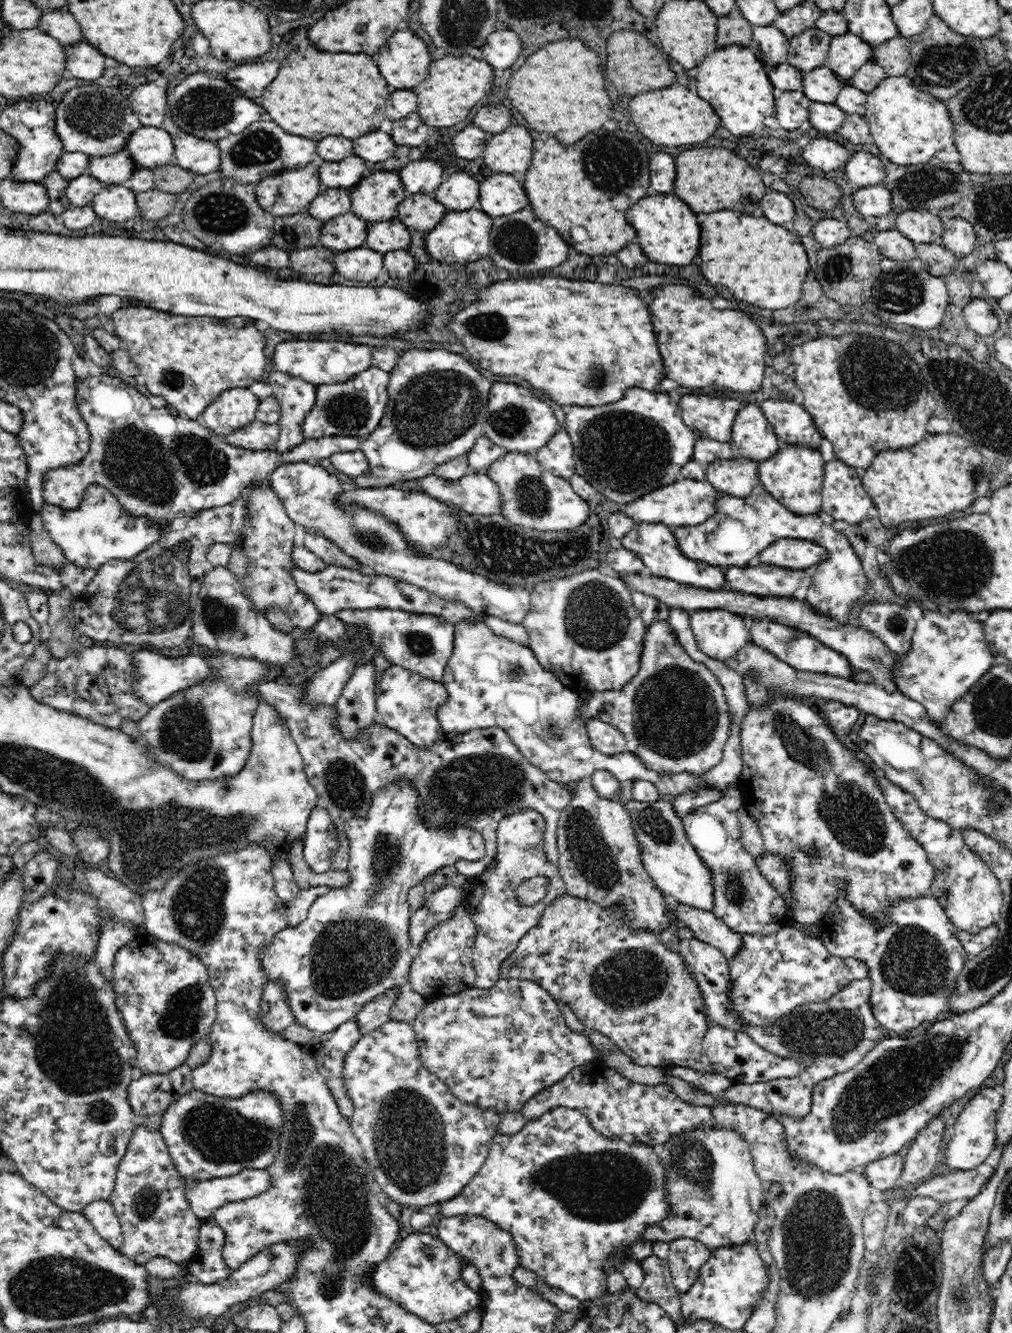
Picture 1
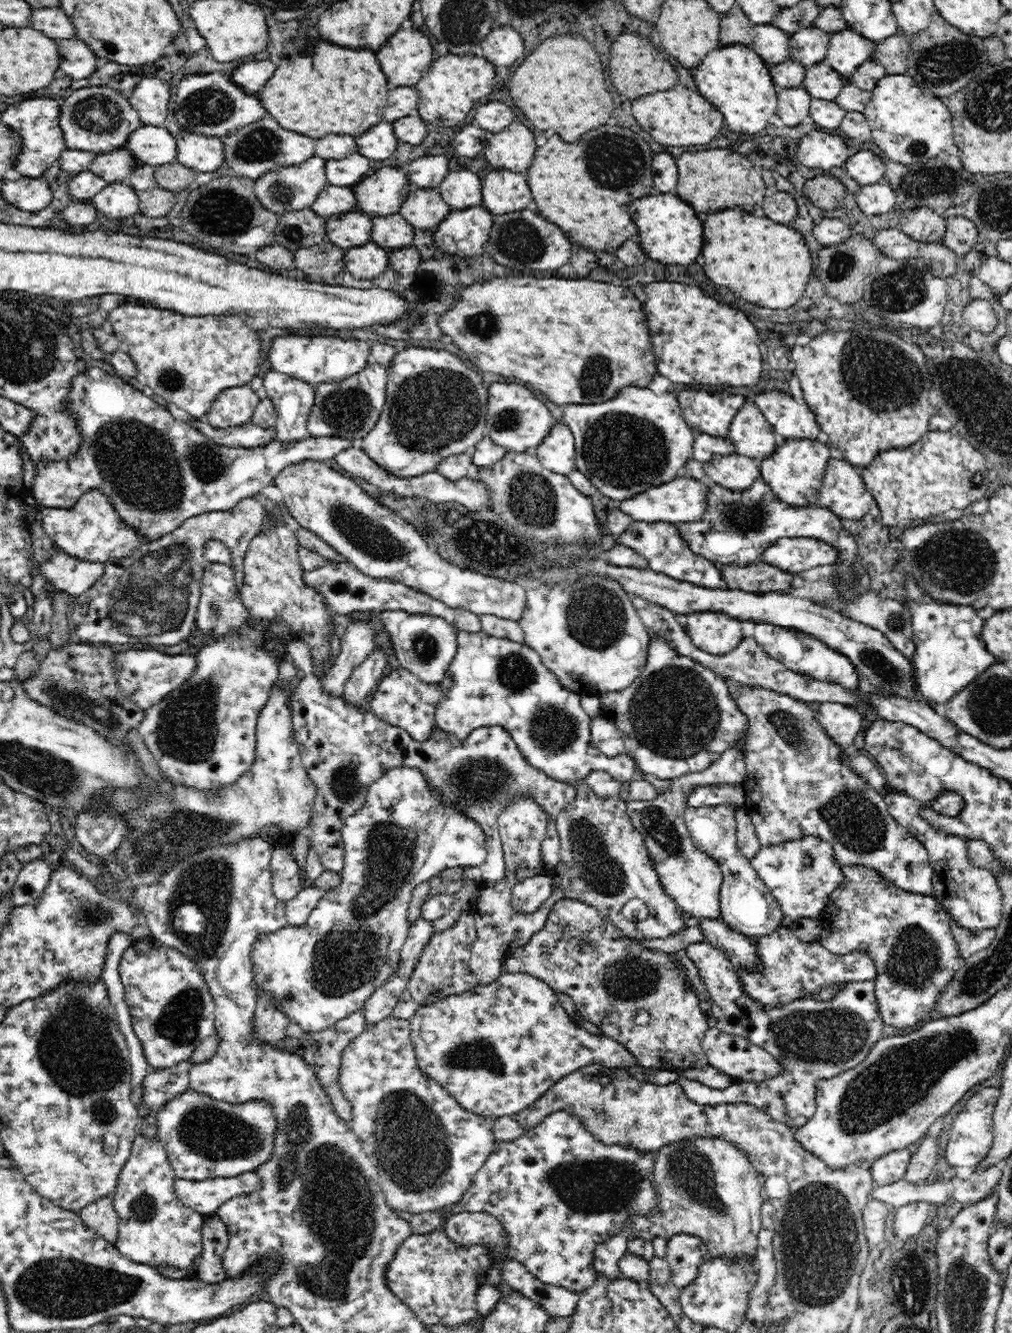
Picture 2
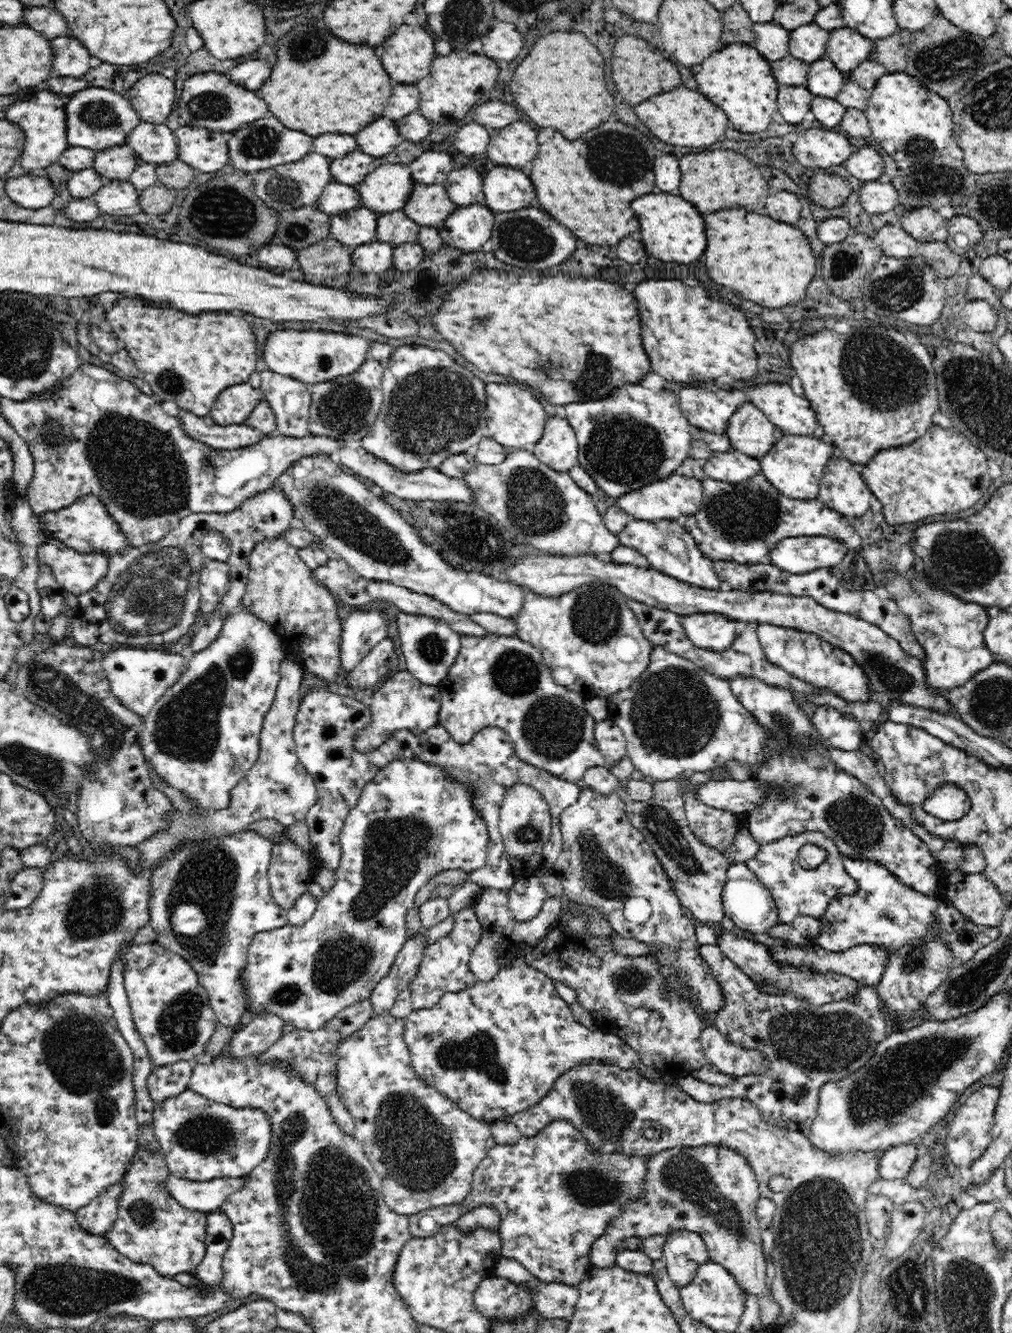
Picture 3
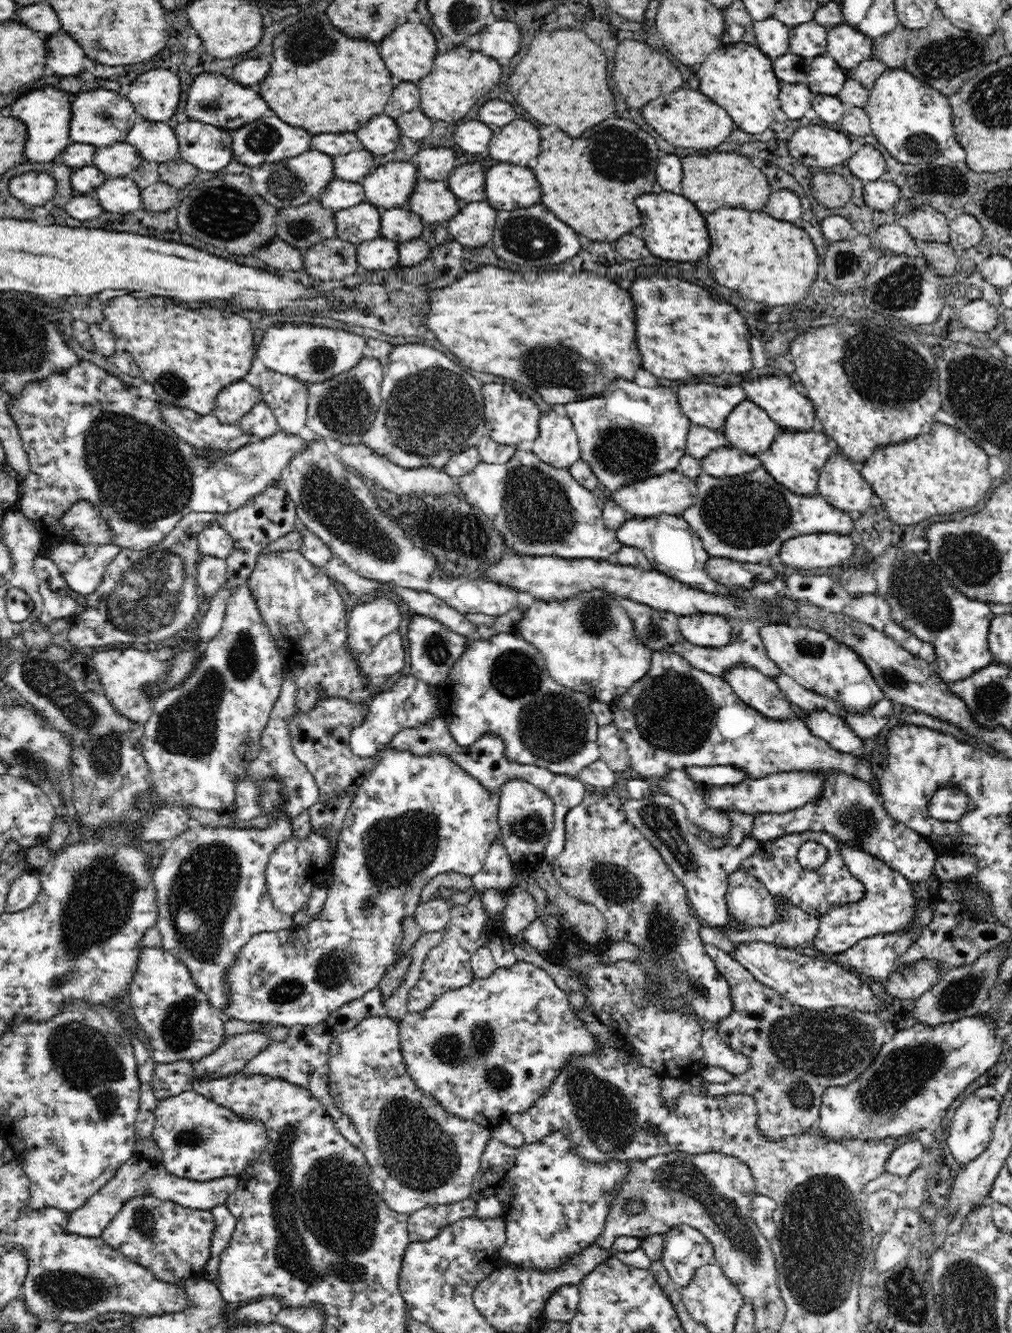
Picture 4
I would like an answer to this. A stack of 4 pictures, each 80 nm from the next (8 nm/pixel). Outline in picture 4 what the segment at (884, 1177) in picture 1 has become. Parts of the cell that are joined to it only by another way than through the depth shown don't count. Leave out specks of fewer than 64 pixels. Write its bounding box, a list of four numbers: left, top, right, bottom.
[885,1140,924,1179]

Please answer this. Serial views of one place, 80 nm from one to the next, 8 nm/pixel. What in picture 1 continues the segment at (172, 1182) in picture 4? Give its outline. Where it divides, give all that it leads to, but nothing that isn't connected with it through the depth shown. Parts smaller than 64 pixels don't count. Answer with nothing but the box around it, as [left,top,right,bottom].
[84,1169,271,1250]

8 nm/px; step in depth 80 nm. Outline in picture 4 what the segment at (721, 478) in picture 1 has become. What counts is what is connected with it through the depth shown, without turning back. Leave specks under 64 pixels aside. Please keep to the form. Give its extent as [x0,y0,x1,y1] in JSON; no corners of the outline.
[702,447,761,478]

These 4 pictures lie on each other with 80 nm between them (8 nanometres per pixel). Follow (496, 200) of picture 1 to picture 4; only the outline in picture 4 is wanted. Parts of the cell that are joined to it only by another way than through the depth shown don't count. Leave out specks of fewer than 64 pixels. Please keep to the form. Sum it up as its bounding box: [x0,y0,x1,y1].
[485,163,541,211]

